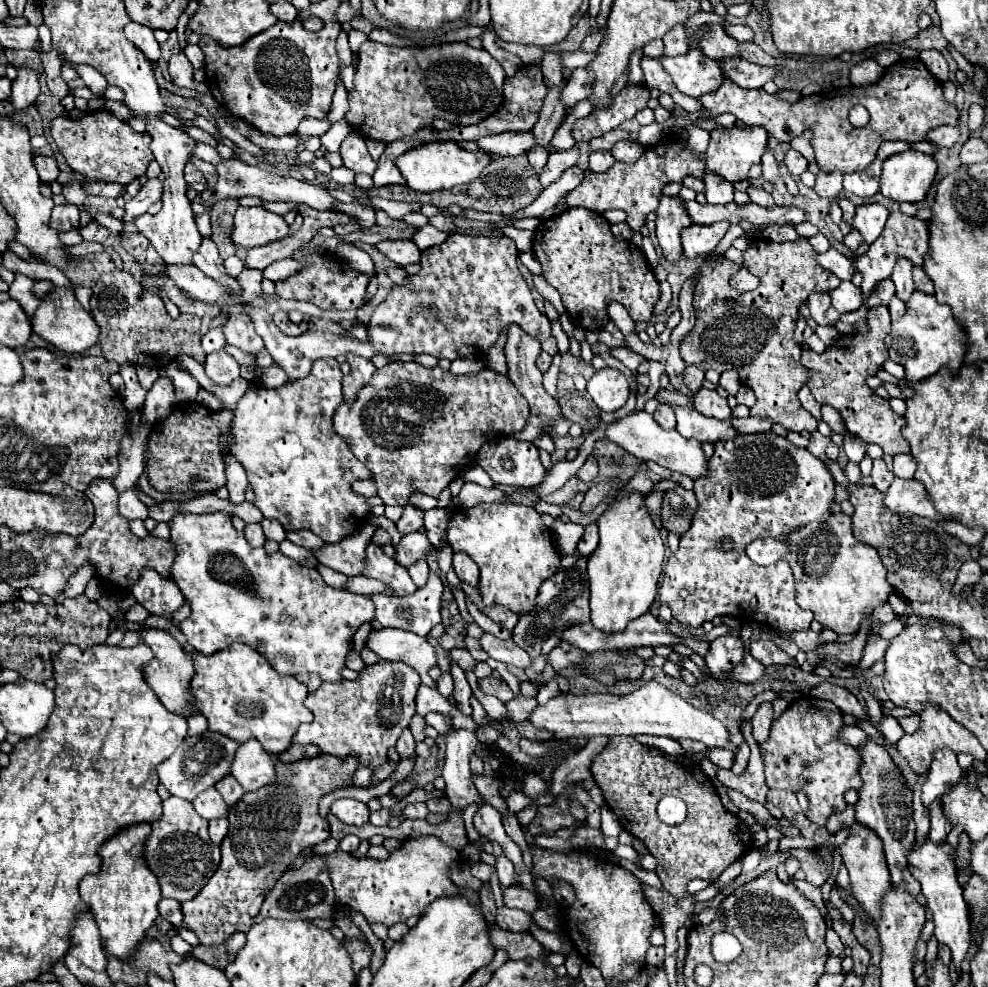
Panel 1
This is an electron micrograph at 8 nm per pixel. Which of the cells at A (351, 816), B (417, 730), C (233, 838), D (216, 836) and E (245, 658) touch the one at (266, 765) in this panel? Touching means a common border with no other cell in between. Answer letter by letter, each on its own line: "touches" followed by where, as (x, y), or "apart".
A: apart
B: apart
C: touches (267, 784)
D: apart
E: touches (259, 744)

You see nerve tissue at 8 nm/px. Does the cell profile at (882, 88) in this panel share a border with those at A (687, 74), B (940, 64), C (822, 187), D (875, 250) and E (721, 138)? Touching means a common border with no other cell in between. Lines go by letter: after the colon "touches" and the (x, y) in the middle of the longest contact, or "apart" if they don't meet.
A: touches (713, 91)
B: touches (929, 70)
C: touches (831, 171)
D: apart
E: touches (760, 127)

